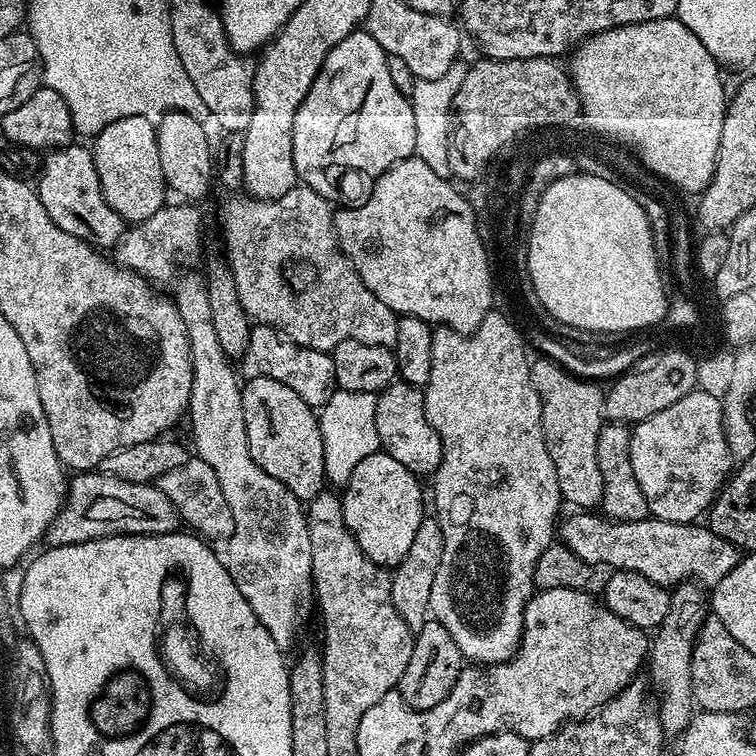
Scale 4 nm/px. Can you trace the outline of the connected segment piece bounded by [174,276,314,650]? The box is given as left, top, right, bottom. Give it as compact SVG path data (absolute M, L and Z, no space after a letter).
M184 276L174 293L176 309L182 314L184 325L188 331L190 342L190 358L192 359L192 393L186 413L192 419L192 444L196 447L195 455L214 474L218 474L218 486L222 486L222 494L226 494L226 502L230 502L230 514L234 514L234 530L226 541L228 556L226 563L228 572L234 578L238 590L242 590L242 598L250 602L250 610L270 630L270 638L281 650L288 647L300 636L304 628L304 615L308 607L314 604L312 587L312 555L310 554L310 530L308 517L302 501L295 496L277 478L262 470L254 462L247 442L246 418L243 417L242 380L236 377L232 369L233 361L225 356L218 343L218 334L214 330L214 318L210 314L210 298L208 286L203 279L196 276Z

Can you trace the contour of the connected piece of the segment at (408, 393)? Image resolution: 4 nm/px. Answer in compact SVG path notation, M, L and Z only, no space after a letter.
M393 382L381 390L376 398L376 421L380 447L390 454L390 458L402 462L402 466L406 466L406 470L418 478L428 478L435 474L442 462L442 442L426 418L424 394L419 387Z

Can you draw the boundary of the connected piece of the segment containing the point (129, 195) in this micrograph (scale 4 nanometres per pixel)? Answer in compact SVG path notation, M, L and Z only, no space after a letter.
M131 116L130 118L118 118L107 124L103 130L95 133L90 144L92 161L98 170L98 182L102 186L102 192L106 202L129 225L141 224L150 214L158 214L158 210L166 203L166 185L162 174L162 162L158 159L158 138L156 137L157 125L144 116Z

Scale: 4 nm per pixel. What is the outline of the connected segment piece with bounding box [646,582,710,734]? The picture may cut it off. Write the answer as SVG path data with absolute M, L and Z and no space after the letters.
M695 582L677 584L671 589L671 594L670 610L666 618L662 618L662 622L651 637L650 655L646 660L646 668L647 671L652 671L650 684L655 695L656 692L660 695L660 704L658 700L660 725L664 728L665 733L680 734L691 722L694 713L690 662L694 654L696 636L700 633L700 627L704 625L710 612L710 600L705 589Z

